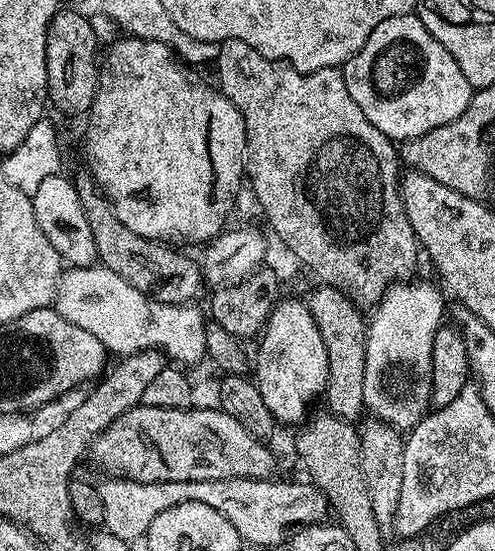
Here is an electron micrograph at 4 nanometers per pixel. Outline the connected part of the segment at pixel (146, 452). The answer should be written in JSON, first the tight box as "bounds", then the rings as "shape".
{"bounds":[90,404,276,481],"shape":[[[146,404],[135,405],[130,411],[126,411],[126,415],[118,415],[118,419],[114,419],[114,423],[110,423],[105,429],[93,439],[90,446],[90,458],[100,469],[109,469],[109,474],[117,477],[126,477],[129,481],[225,481],[226,479],[234,479],[235,477],[249,477],[255,481],[263,481],[271,478],[272,473],[276,469],[276,457],[267,449],[265,442],[259,437],[252,436],[250,431],[246,431],[246,427],[242,427],[242,423],[238,423],[238,419],[234,419],[234,415],[226,415],[224,410],[219,407],[213,409],[199,409],[193,407],[190,409],[167,409],[166,407],[150,407]]]}

